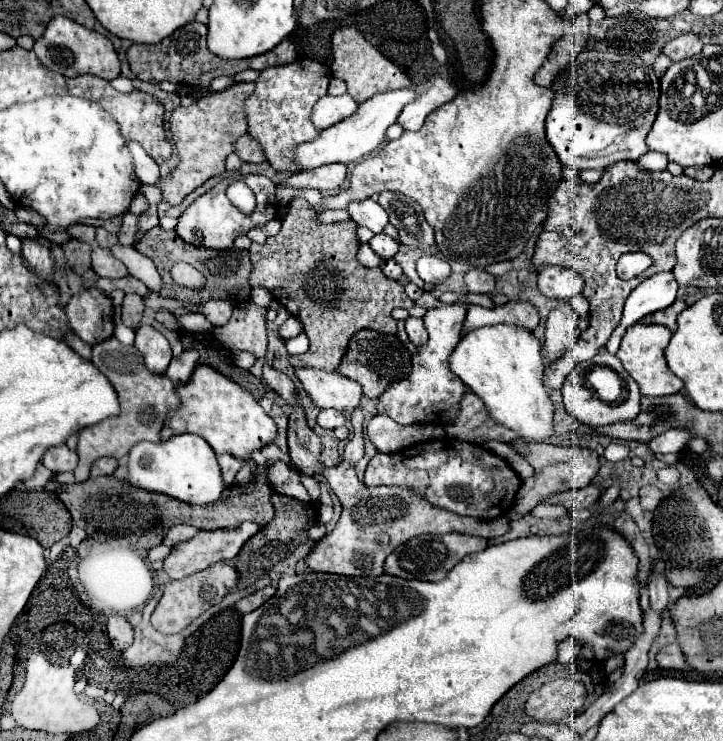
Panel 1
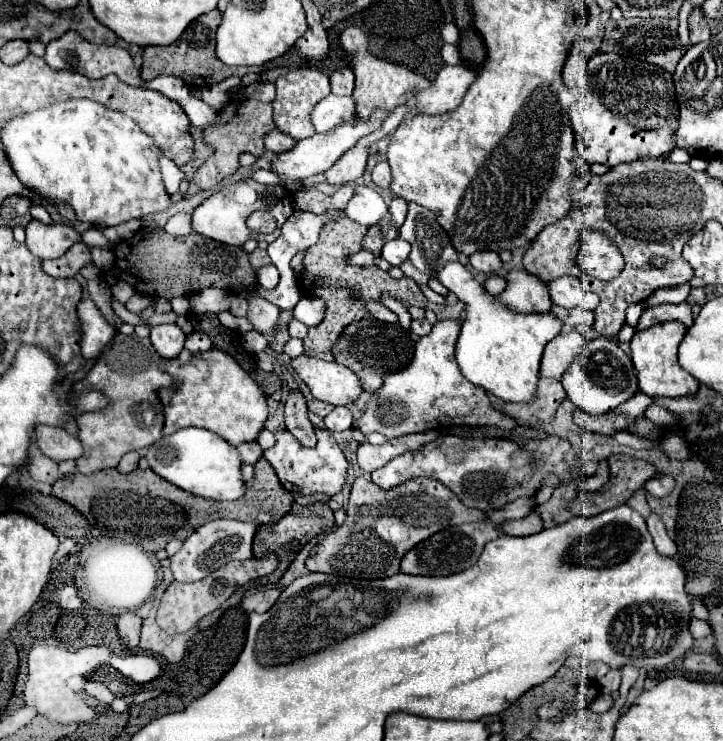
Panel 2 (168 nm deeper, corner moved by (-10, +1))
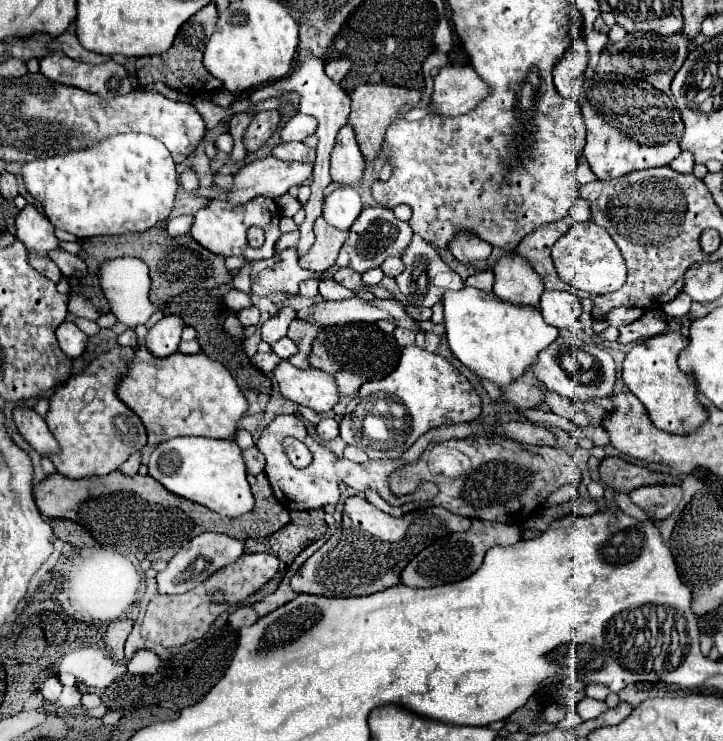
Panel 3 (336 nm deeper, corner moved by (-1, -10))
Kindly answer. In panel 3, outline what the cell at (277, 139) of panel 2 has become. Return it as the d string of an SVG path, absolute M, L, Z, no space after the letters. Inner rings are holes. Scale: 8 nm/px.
M279 143L273 149L273 155L281 161L301 161L301 163L313 163L317 151L313 147L307 147L305 143Z

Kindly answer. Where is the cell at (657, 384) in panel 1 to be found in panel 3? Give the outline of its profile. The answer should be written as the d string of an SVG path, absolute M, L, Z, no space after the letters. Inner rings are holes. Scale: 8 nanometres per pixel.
M661 333L635 345L623 361L623 381L629 391L643 403L655 427L675 435L691 435L707 421L707 409L697 399L695 379L685 375L677 365L679 351L683 351L687 345L689 339L681 333Z

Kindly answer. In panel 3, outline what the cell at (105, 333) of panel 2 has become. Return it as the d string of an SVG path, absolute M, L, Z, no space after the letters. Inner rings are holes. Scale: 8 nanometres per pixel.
M65 321L55 333L57 333L57 341L59 341L61 351L69 359L83 355L85 347L87 347L87 335L73 321Z

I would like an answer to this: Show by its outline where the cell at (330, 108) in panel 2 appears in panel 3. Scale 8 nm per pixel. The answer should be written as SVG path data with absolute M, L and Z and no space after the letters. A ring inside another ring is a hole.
M297 113L293 115L281 129L281 141L291 143L291 141L303 141L307 135L315 133L315 119L309 115Z

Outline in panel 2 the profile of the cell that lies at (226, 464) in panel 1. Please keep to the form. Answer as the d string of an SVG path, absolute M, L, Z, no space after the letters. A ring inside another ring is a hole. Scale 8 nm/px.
M252 442L252 444L240 444L238 454L242 458L242 464L252 464L254 466L256 460L262 456L262 450L260 450L260 446L256 442Z

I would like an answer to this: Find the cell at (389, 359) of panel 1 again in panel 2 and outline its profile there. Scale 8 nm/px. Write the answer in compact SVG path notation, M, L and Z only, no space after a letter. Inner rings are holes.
M360 320L350 324L342 334L336 348L332 348L334 360L348 366L362 382L366 392L376 392L388 374L400 372L410 366L414 356L414 340L400 324L386 324L380 320Z

